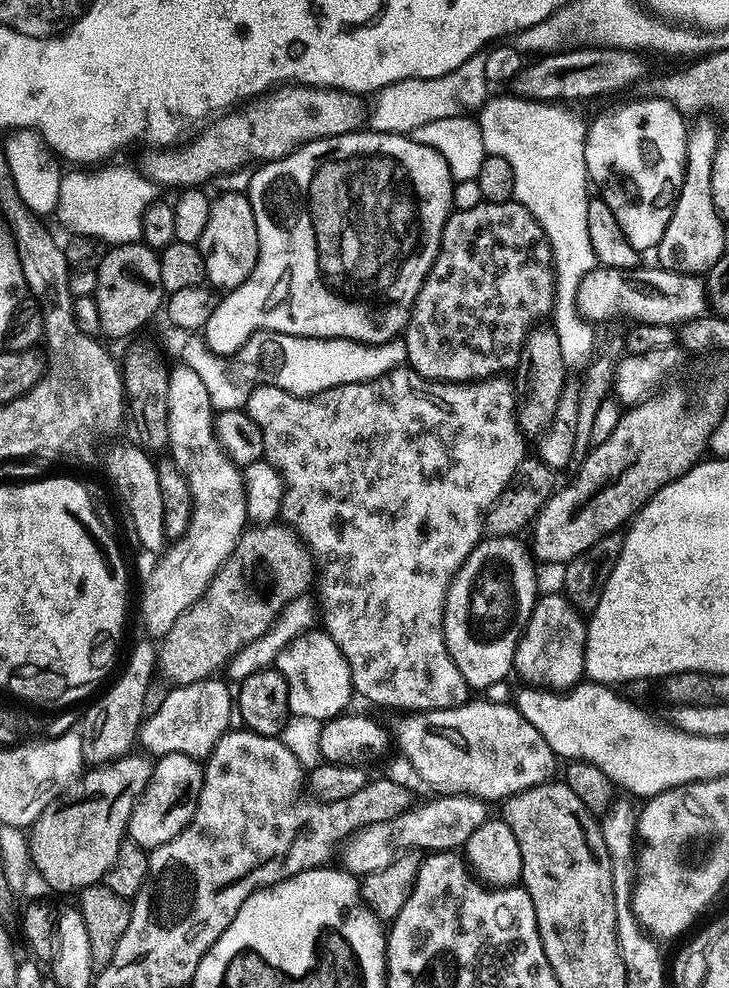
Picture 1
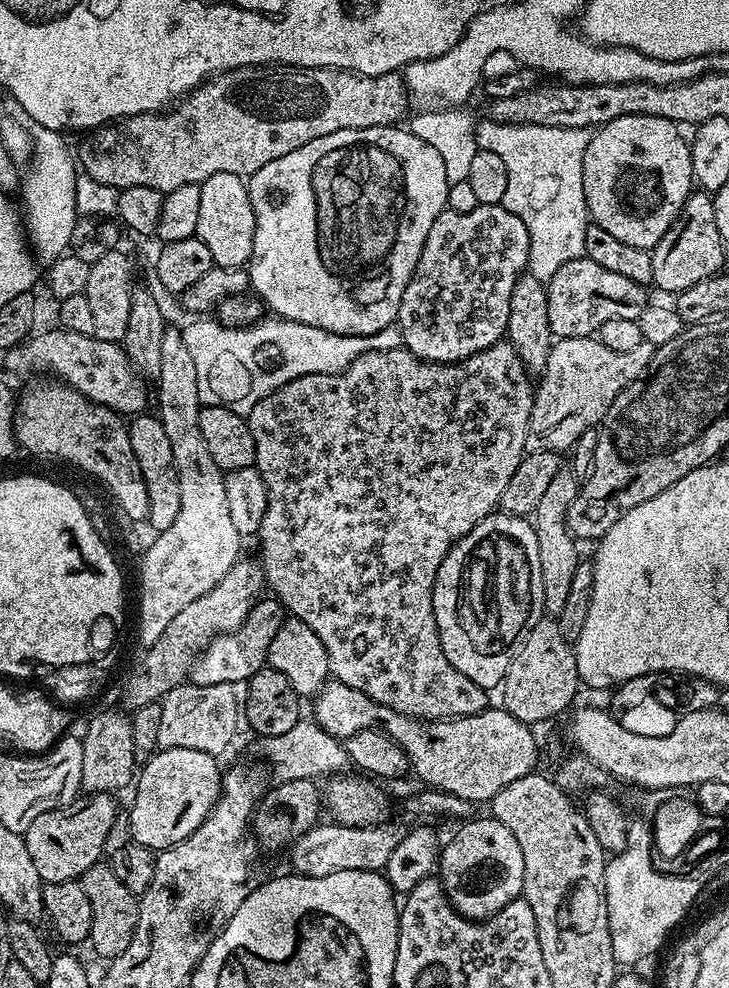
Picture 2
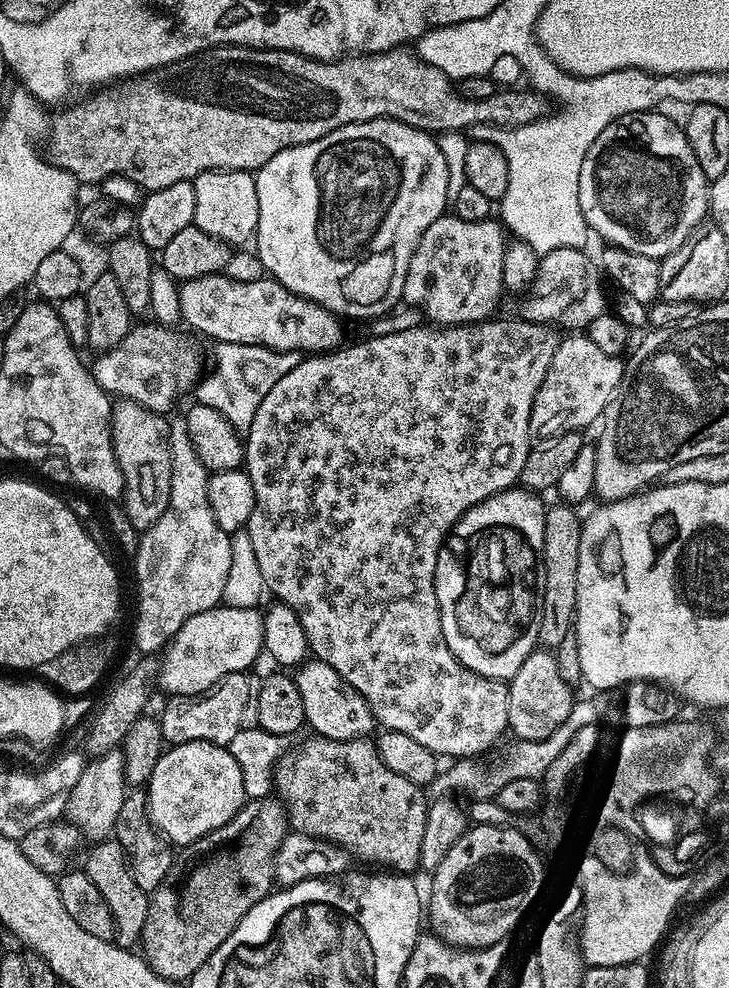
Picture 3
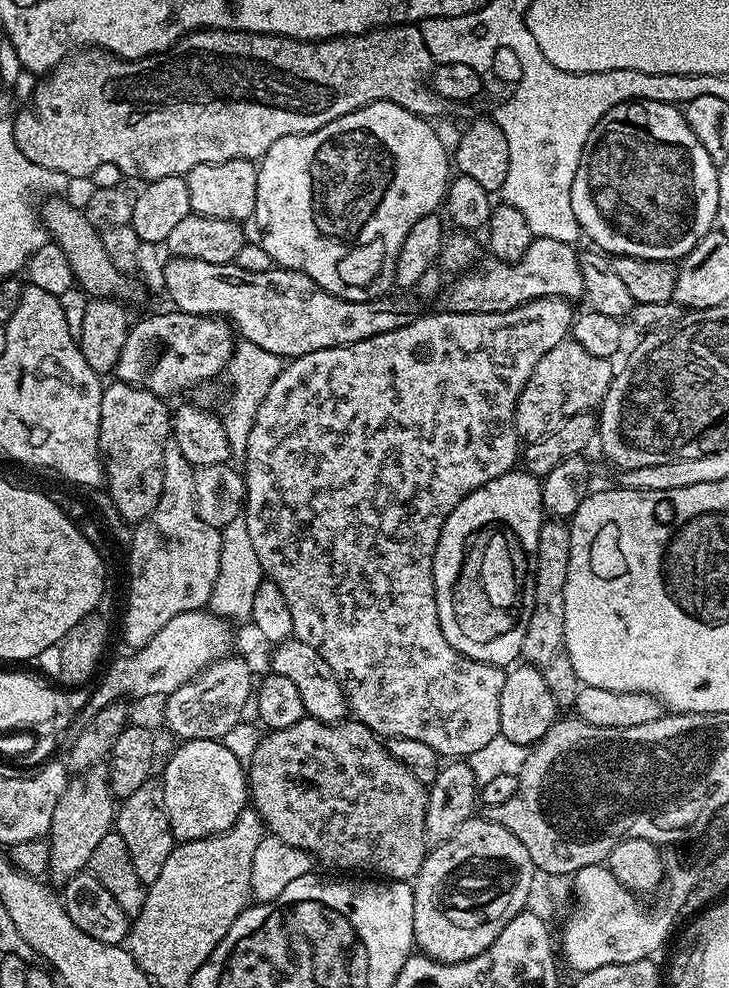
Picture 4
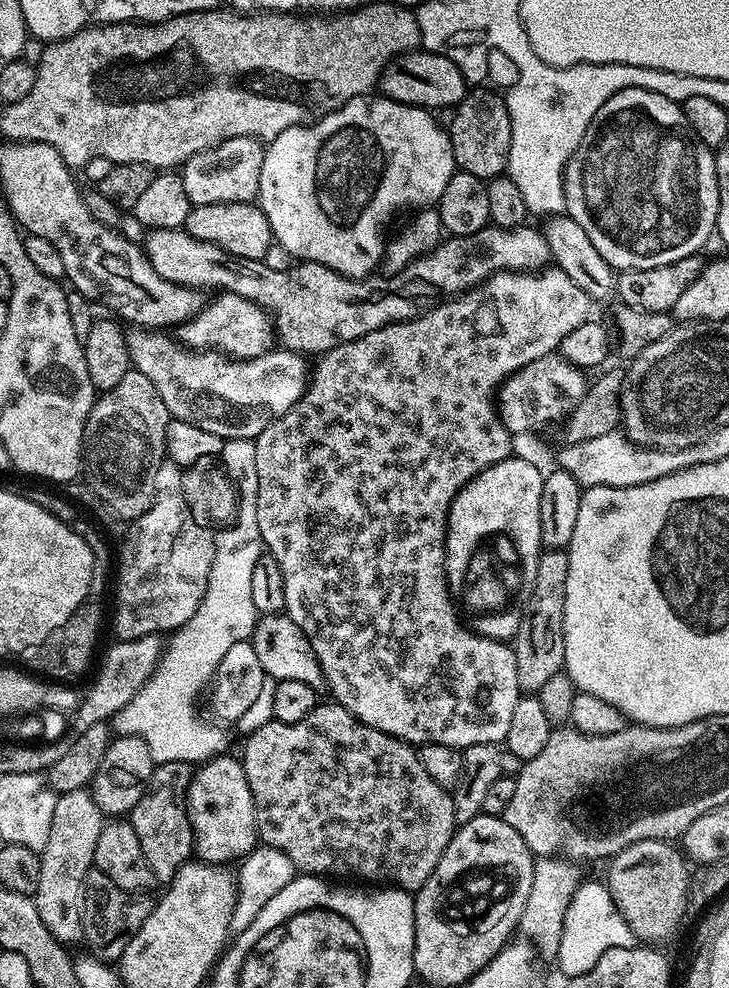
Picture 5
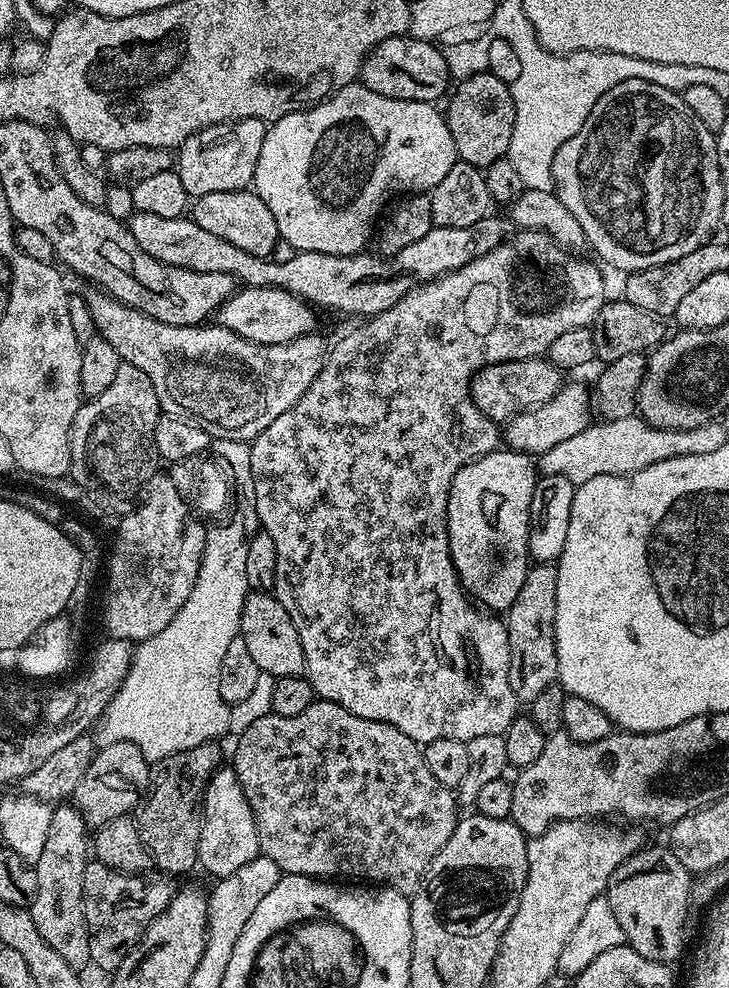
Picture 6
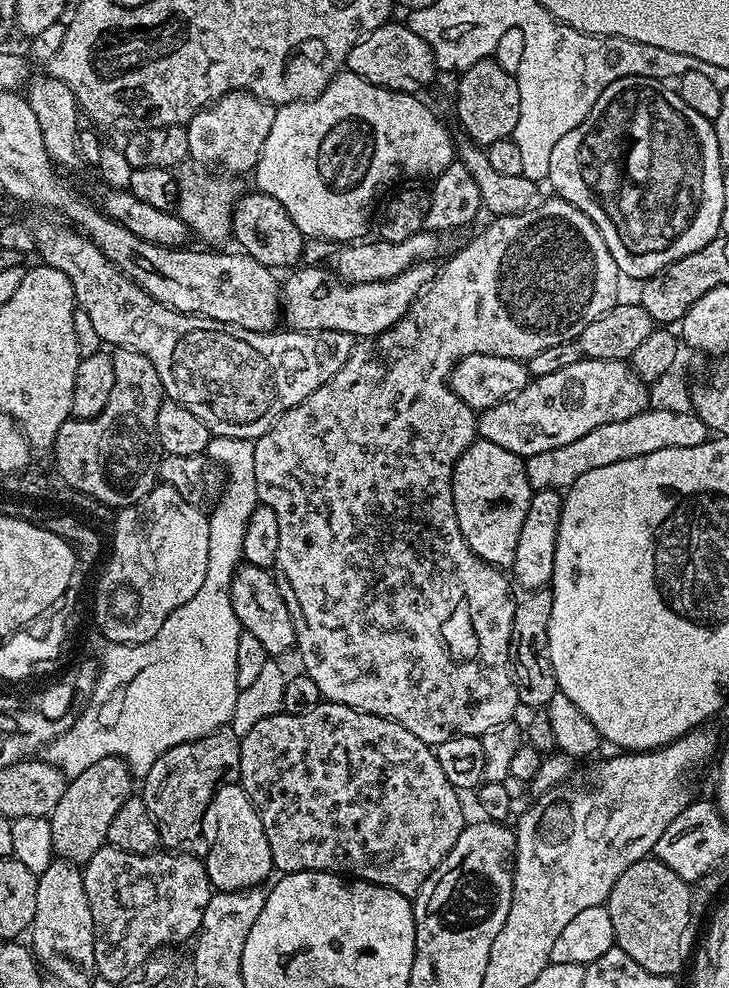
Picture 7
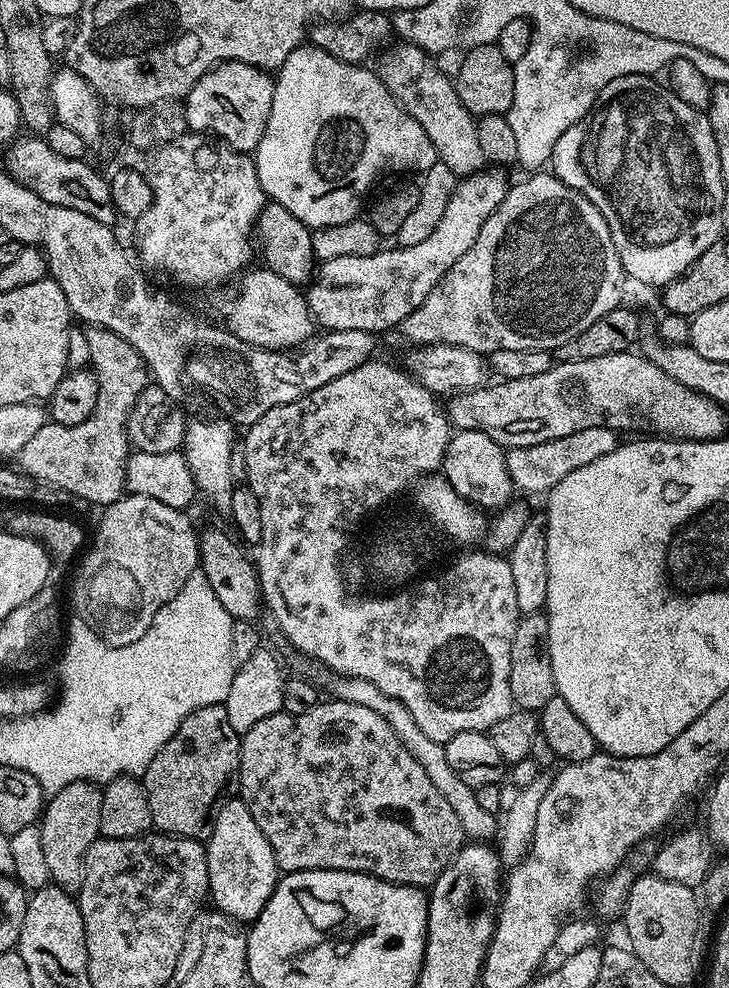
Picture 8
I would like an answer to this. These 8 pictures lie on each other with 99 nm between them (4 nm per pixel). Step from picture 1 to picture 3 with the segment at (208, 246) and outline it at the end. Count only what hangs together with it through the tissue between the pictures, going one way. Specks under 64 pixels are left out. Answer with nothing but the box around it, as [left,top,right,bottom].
[194,168,258,246]

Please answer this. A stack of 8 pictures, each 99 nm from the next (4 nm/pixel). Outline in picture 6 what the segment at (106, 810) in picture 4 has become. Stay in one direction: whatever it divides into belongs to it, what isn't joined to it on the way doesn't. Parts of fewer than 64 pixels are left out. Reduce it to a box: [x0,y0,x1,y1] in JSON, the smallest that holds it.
[30,802,92,970]

